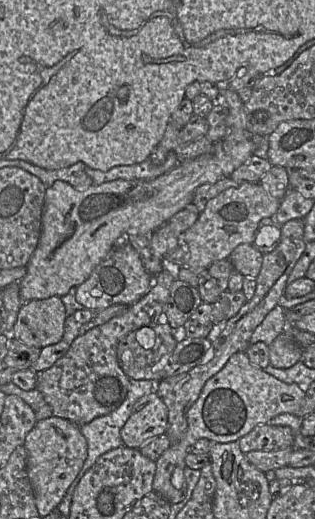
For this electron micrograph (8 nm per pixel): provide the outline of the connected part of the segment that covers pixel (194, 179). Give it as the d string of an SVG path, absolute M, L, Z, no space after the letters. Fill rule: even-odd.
M224 84L220 89L219 101L229 109L227 132L215 143L212 152L183 161L170 171L149 181L118 179L101 185L92 185L85 191L78 191L69 183L57 180L46 189L40 238L25 266L26 275L19 281L19 292L23 303L66 295L72 287L82 284L90 276L93 269L110 254L115 242L121 237L127 237L129 234L150 236L173 215L192 203L197 187L230 177L235 169L254 155L257 146L252 138L254 134L245 126L244 102L236 91L228 88L228 84Z

